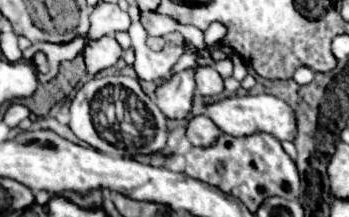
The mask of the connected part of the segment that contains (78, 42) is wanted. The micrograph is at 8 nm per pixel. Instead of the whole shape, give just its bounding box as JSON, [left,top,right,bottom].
[24,38,84,82]

